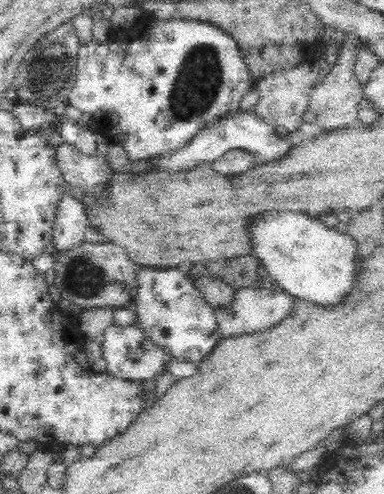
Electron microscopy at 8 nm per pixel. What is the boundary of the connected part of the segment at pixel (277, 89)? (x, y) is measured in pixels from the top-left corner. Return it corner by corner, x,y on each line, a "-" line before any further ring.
317,57
297,68
281,70
281,72
257,82
254,88
259,90
260,97
253,112
264,122
276,128
279,126
287,128
288,132
292,133
297,128
297,124
302,122
305,111
309,110
312,90
323,77
331,74
333,70
335,70
335,65
328,64
322,57

